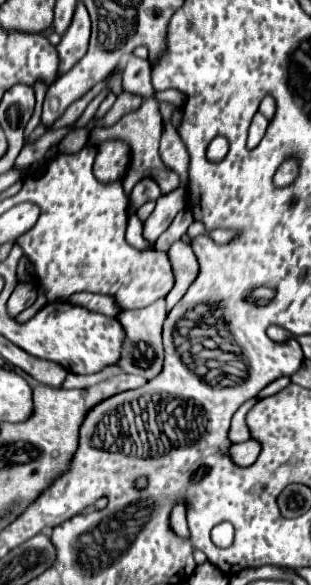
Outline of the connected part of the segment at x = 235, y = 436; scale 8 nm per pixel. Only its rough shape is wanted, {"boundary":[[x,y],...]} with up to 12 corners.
{"boundary":[[251,398],[235,412],[229,428],[231,442],[249,440],[245,414],[257,400]]}

